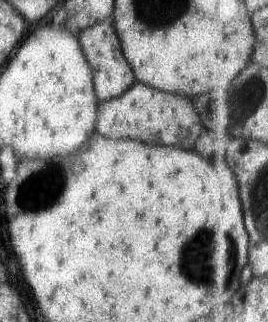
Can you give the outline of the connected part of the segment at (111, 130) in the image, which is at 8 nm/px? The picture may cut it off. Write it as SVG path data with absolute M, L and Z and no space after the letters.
M135 81L133 86L117 98L98 101L98 118L95 130L107 138L139 138L151 144L175 144L193 148L203 132L201 118L193 108L191 98L159 92L151 86Z

